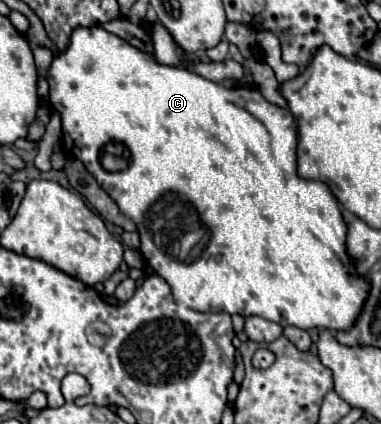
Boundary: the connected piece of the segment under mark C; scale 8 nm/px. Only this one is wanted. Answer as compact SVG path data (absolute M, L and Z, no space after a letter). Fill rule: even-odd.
M75 27L69 37L69 45L65 51L53 55L53 61L47 69L47 83L49 83L49 103L61 115L61 149L63 153L69 151L71 157L83 161L87 171L99 181L99 185L107 191L107 195L119 205L121 213L131 217L137 225L141 235L141 253L147 265L159 273L173 291L177 303L187 305L195 311L225 311L225 313L239 313L243 317L259 315L269 321L281 325L295 325L299 329L347 329L351 321L355 321L355 313L359 313L359 305L363 305L363 285L347 273L347 253L343 253L343 233L345 223L341 217L339 203L335 201L329 187L321 181L309 181L297 177L297 129L293 123L293 115L287 109L279 109L261 97L257 89L225 89L221 83L213 83L189 69L183 67L169 67L155 61L155 57L139 47L133 47L125 39L105 31L103 27ZM105 145L125 145L129 149L127 167L121 171L107 171L101 165L101 151Z

